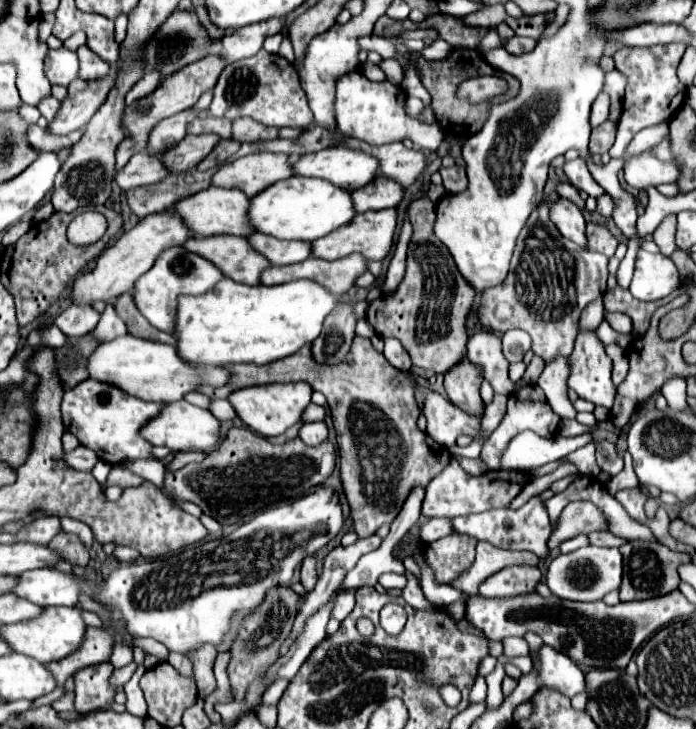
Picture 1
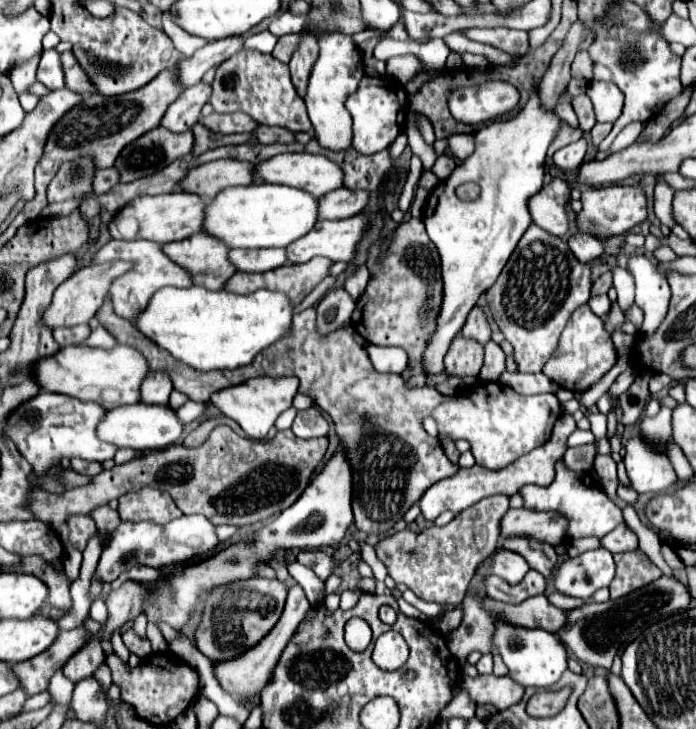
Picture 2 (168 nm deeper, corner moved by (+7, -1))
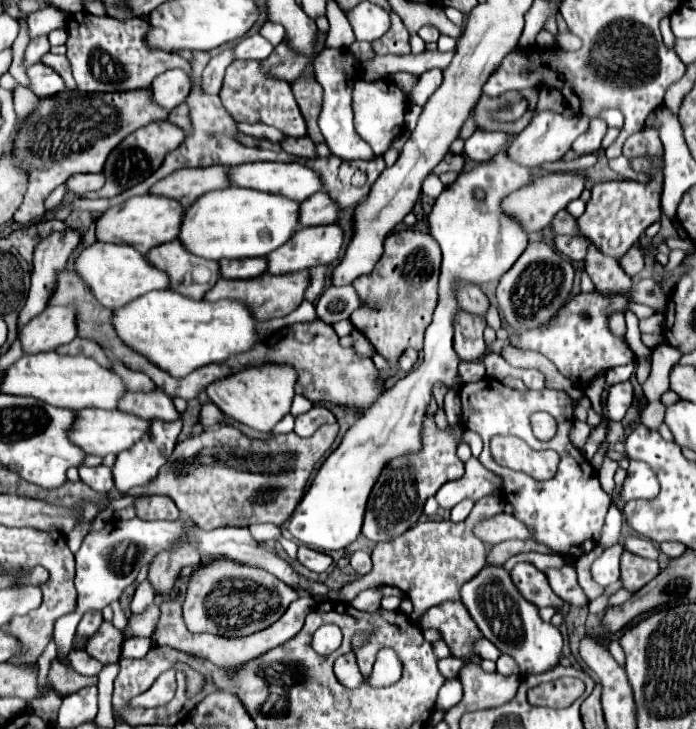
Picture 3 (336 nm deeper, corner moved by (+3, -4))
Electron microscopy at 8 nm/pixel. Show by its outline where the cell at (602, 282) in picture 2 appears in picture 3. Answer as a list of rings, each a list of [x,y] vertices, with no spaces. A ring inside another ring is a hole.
[[[632,247],[632,249],[622,257],[622,259],[618,259],[618,263],[622,265],[622,269],[624,269],[630,277],[634,277],[634,275],[638,275],[640,269],[644,267],[642,251],[640,251],[638,247]]]

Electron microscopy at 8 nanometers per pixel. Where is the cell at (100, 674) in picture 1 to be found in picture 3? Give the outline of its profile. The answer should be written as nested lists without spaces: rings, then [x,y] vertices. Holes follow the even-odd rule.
[[[86,613],[74,635],[74,649],[86,647],[86,641],[100,629],[100,625],[102,625],[102,613]]]

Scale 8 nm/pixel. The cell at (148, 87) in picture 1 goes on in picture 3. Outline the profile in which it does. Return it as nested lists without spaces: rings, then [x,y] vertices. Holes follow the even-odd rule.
[[[78,11],[68,15],[66,31],[68,31],[66,57],[70,59],[72,75],[78,83],[78,89],[86,93],[144,89],[150,87],[150,83],[168,69],[178,67],[184,69],[186,73],[192,71],[186,59],[148,45],[146,35],[150,31],[150,23],[142,19],[120,21],[114,17],[98,17],[88,11]]]

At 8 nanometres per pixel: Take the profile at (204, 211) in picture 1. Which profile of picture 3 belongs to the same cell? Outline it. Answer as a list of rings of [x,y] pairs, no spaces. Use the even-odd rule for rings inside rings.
[[[148,193],[148,195],[140,195],[140,197],[130,197],[130,201],[122,203],[118,209],[108,209],[96,221],[96,237],[104,243],[134,245],[134,249],[138,249],[140,253],[146,253],[156,245],[178,239],[184,213],[186,213],[186,209],[176,199],[170,199],[164,195]]]

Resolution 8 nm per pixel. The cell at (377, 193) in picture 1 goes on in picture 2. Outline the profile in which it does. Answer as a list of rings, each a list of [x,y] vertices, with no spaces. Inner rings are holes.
[[[338,188],[318,198],[318,220],[340,220],[356,216],[368,204],[370,194],[364,190]]]

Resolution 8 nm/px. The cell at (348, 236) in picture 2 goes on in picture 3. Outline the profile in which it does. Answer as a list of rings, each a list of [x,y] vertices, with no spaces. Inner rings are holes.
[[[322,225],[298,229],[294,237],[270,253],[270,273],[292,273],[310,269],[316,265],[330,265],[338,261],[344,241],[344,231],[340,225]]]

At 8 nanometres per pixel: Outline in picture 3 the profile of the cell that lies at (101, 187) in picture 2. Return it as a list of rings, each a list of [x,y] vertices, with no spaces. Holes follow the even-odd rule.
[[[86,173],[86,175],[74,175],[66,187],[68,191],[74,191],[74,193],[88,193],[88,191],[98,191],[102,189],[104,185],[104,177],[102,173]]]

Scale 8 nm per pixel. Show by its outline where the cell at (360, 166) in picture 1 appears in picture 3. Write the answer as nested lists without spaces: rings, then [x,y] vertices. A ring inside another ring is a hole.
[[[246,163],[230,167],[232,185],[286,195],[290,199],[306,201],[318,193],[324,183],[318,171],[302,163]]]

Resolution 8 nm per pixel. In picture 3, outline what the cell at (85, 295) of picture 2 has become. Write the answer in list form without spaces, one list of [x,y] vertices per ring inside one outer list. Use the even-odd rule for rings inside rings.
[[[48,305],[20,331],[20,341],[26,353],[54,351],[58,345],[70,343],[78,335],[74,305]]]

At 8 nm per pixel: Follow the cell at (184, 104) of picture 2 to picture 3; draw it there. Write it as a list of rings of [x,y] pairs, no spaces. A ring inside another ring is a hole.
[[[232,49],[222,51],[218,57],[212,57],[202,73],[202,91],[206,95],[218,95],[222,87],[222,77],[226,67],[232,63]]]

